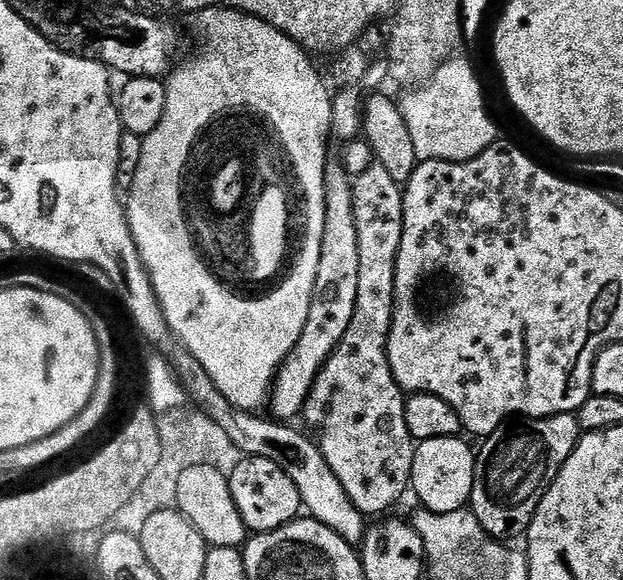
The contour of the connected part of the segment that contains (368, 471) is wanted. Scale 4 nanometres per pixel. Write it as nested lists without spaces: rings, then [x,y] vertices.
[[[372,94],[367,97],[364,105],[364,126],[362,129],[367,144],[372,148],[373,157],[375,157],[378,162],[373,163],[362,175],[355,177],[352,186],[354,190],[354,218],[358,226],[358,250],[360,251],[360,265],[358,266],[358,302],[354,310],[354,318],[350,318],[350,330],[346,330],[342,342],[332,351],[331,358],[325,362],[324,368],[318,374],[318,378],[312,387],[312,393],[308,395],[308,403],[304,405],[302,413],[303,419],[308,419],[309,426],[313,428],[311,431],[314,433],[314,439],[316,443],[319,444],[322,454],[326,458],[326,462],[330,462],[330,470],[334,470],[334,474],[338,474],[338,482],[342,482],[346,494],[350,494],[354,506],[368,518],[378,515],[379,512],[386,511],[387,508],[394,507],[395,504],[403,498],[404,491],[406,493],[409,491],[412,482],[412,463],[414,462],[414,454],[416,453],[416,444],[412,439],[410,430],[406,426],[406,410],[404,409],[406,396],[397,386],[396,379],[392,373],[392,367],[388,361],[388,335],[392,329],[396,259],[398,258],[398,250],[402,246],[402,230],[404,229],[404,193],[401,186],[407,185],[408,179],[414,175],[418,161],[415,156],[414,143],[410,136],[410,130],[407,129],[406,118],[403,117],[401,112],[401,105],[397,103],[396,100],[392,101],[388,96],[380,95],[384,94]]]

